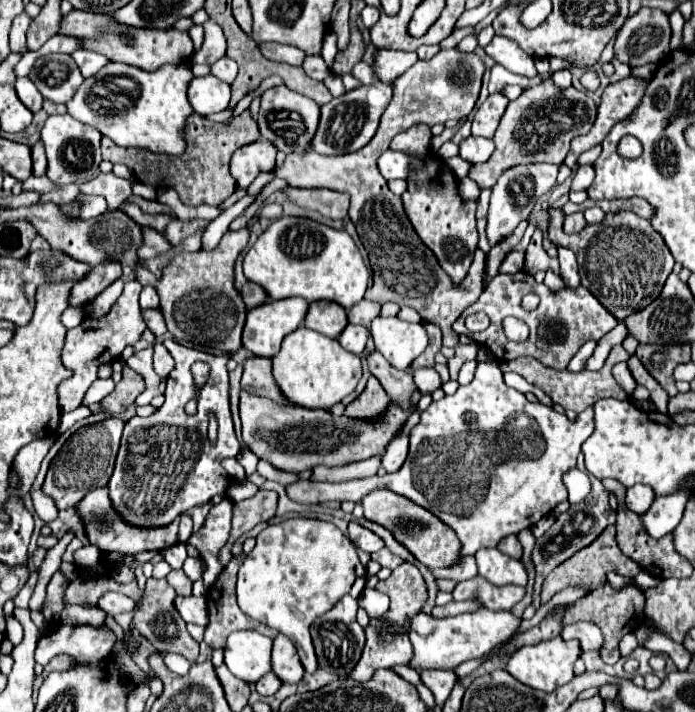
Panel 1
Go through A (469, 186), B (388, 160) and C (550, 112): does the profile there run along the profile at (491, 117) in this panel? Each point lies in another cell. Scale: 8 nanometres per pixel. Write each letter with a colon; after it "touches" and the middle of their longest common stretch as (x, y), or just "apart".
A: apart
B: apart
C: touches (500, 119)

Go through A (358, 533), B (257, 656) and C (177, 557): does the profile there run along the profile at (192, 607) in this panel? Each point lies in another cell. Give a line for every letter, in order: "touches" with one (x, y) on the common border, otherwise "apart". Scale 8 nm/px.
A: apart
B: apart
C: apart

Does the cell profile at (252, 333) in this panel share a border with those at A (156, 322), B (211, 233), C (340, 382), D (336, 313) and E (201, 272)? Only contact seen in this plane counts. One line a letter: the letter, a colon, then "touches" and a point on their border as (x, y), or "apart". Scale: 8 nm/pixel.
A: apart
B: apart
C: touches (285, 338)
D: touches (306, 314)
E: touches (242, 329)

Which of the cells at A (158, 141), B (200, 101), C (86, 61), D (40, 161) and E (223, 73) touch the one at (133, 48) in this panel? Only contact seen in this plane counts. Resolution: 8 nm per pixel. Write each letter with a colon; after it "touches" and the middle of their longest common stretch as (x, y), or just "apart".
A: touches (143, 68)
B: apart
C: touches (98, 52)
D: apart
E: apart

